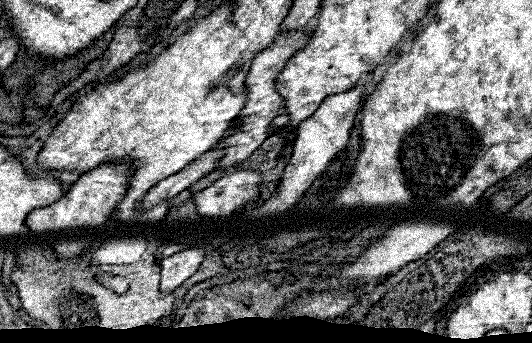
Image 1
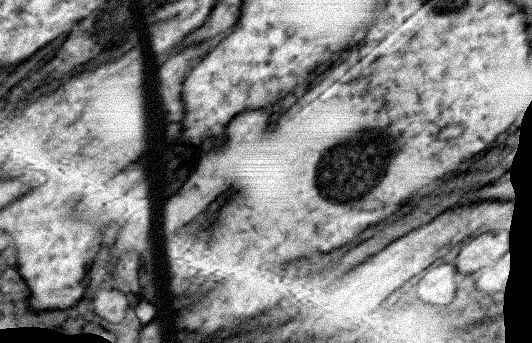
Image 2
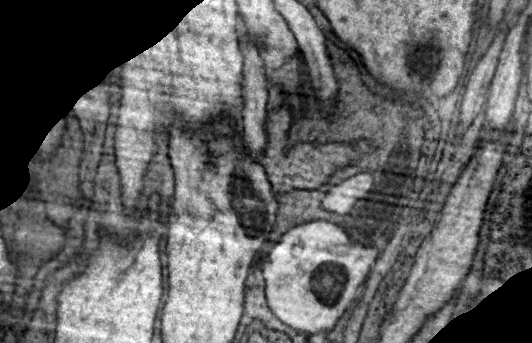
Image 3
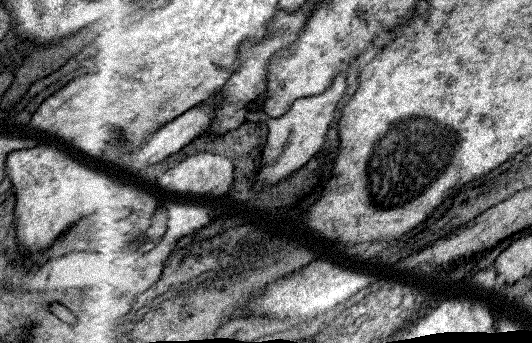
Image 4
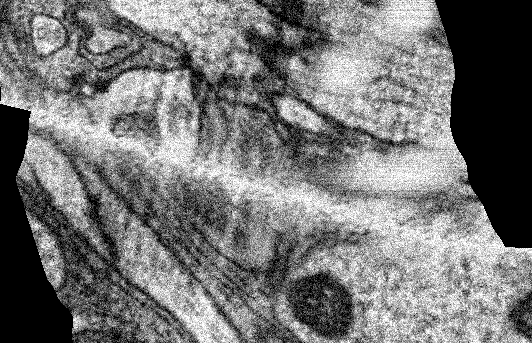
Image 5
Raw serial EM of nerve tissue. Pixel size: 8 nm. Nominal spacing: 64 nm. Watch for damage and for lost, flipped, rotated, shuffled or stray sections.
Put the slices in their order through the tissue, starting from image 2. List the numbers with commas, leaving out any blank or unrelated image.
2, 1, 4, 5, 3

